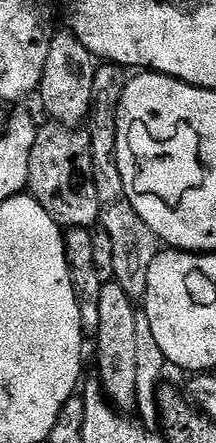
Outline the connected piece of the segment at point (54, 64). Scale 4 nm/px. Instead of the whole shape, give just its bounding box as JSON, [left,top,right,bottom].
[38,31,97,127]

